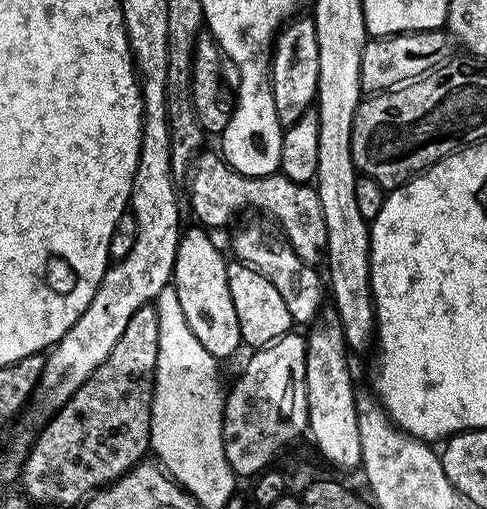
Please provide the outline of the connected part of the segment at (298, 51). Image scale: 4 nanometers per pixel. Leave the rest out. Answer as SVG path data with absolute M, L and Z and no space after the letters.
M298 17L278 33L271 55L271 81L275 96L275 112L282 127L295 124L299 116L310 113L317 100L319 84L319 40L315 36L312 17Z

